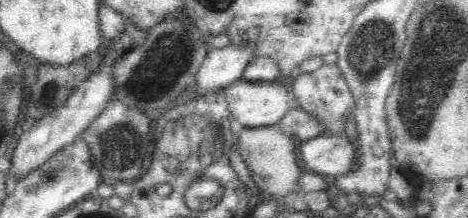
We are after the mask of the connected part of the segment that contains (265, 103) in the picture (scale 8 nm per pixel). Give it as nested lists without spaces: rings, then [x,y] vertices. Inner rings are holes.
[[[240,79],[228,84],[224,90],[231,117],[237,121],[238,127],[260,128],[279,124],[292,105],[289,93],[282,86],[281,80],[268,83]]]

